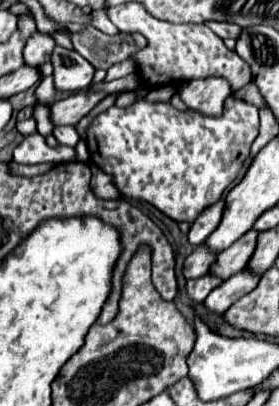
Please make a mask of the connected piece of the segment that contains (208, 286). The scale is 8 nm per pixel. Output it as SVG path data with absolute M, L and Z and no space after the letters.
M207 273L205 277L189 279L189 281L187 281L187 293L189 293L189 297L191 297L193 301L203 303L205 297L207 297L215 287L219 287L221 283L223 283L221 277L213 275L213 273Z

